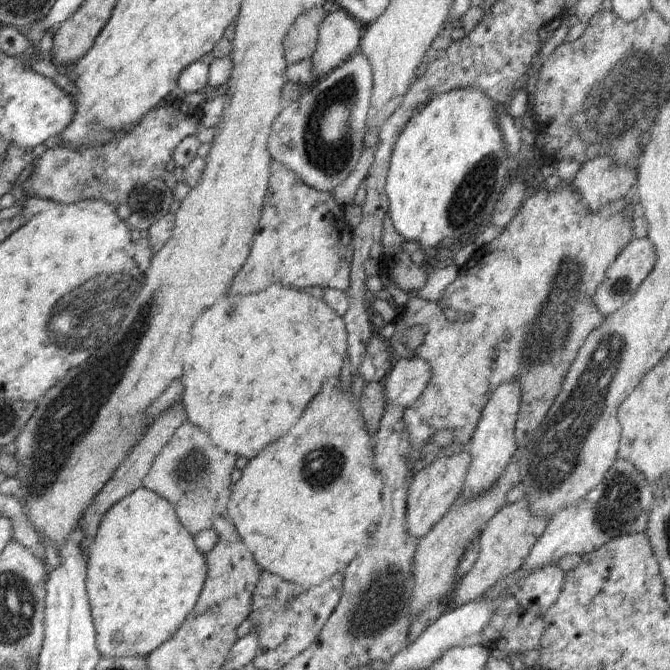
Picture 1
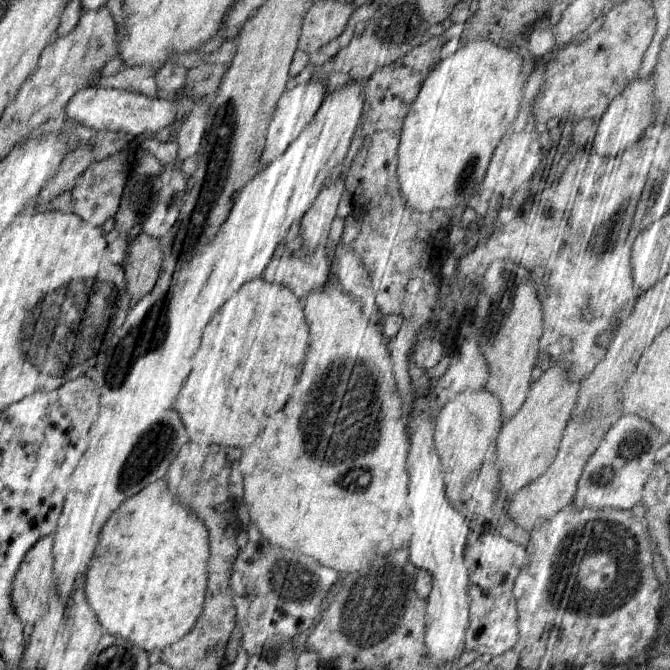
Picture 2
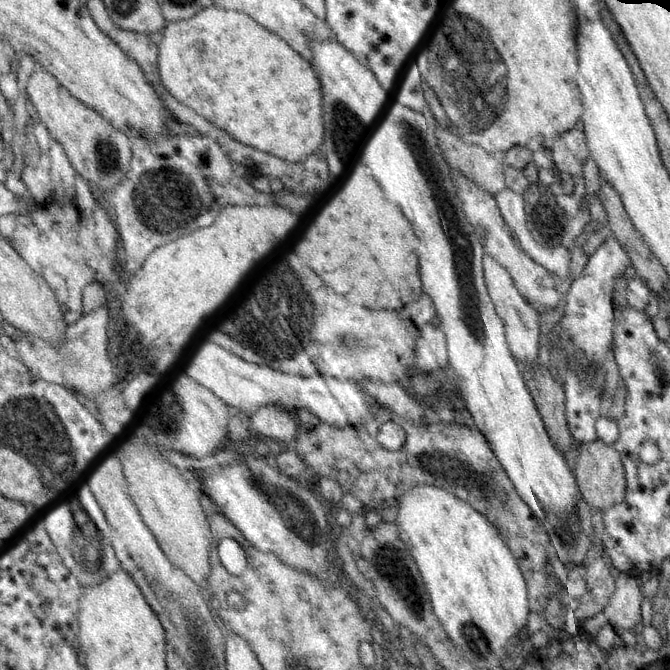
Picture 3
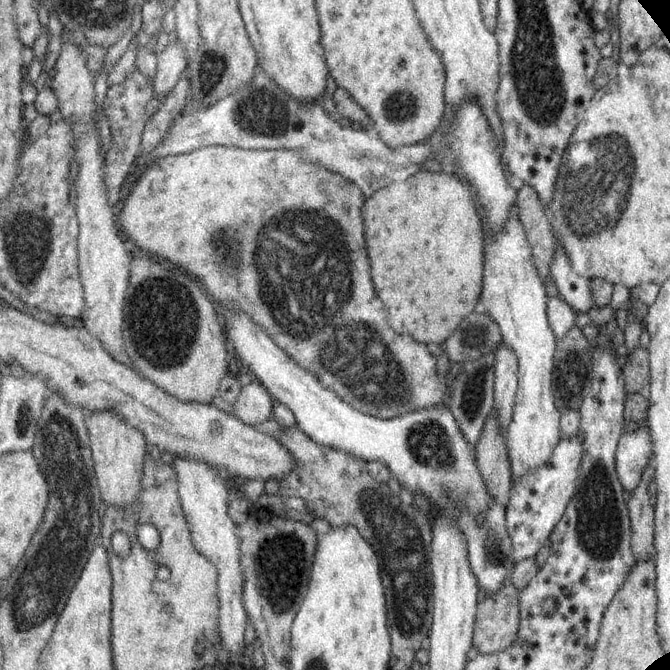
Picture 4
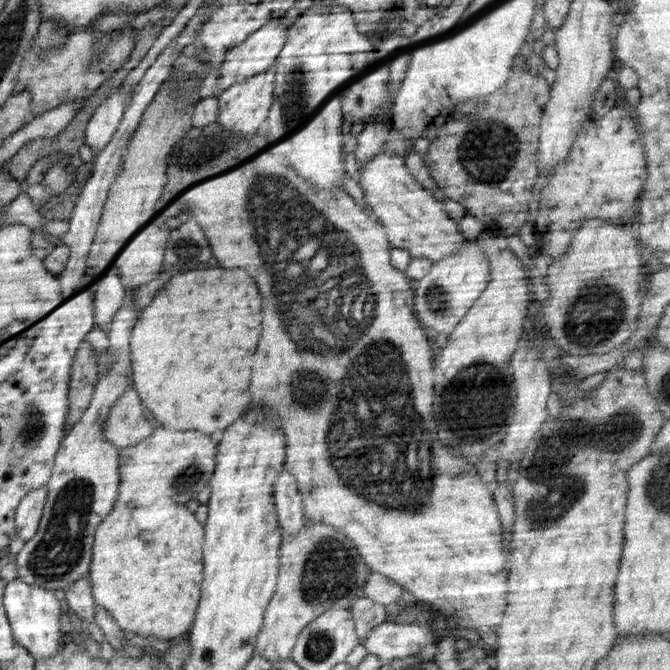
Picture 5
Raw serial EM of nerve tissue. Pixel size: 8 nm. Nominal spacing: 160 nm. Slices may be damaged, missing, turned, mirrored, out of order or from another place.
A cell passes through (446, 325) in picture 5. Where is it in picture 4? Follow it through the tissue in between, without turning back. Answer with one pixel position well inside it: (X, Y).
(254, 404)

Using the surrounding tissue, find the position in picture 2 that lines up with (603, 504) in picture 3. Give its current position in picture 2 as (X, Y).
(355, 4)

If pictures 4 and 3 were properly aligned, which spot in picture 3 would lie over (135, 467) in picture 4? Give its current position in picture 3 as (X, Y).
(223, 555)

